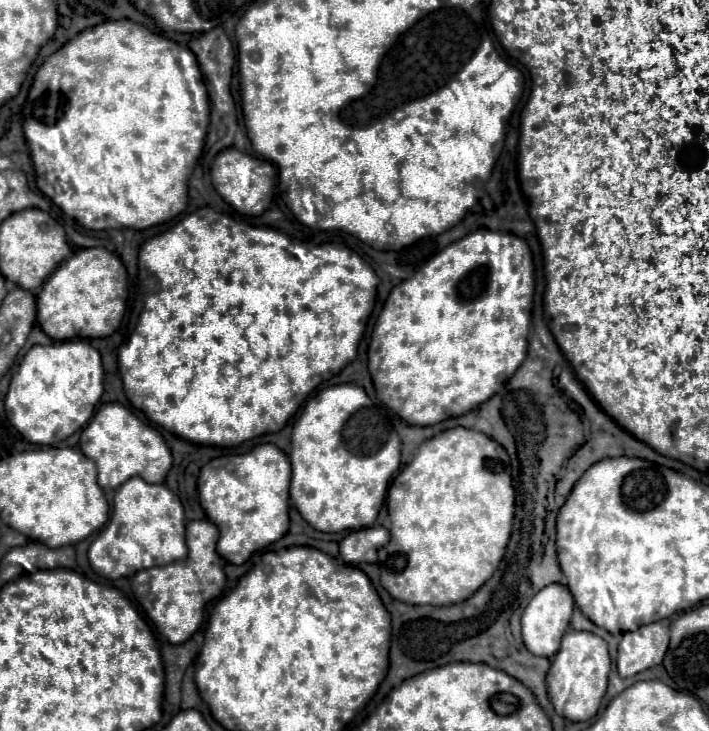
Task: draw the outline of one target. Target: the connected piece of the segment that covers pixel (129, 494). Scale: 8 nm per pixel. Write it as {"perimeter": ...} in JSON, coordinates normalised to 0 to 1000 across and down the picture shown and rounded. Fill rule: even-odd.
{"perimeter":[[[185,653],[165,669],[154,715],[126,748],[131,781],[151,792],[185,789],[199,778],[258,765],[258,759],[264,759],[261,705],[252,680],[233,663],[213,663],[199,653]]]}

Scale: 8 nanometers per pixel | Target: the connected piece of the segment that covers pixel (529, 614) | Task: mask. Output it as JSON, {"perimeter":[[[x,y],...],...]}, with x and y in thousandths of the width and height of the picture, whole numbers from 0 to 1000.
{"perimeter":[[[780,798],[766,803],[740,830],[738,844],[735,844],[735,858],[738,858],[738,877],[743,882],[743,888],[752,896],[763,896],[763,899],[780,899],[788,891],[788,880],[794,866],[803,858],[803,847],[808,839],[808,817],[803,811],[803,806],[797,800]]]}

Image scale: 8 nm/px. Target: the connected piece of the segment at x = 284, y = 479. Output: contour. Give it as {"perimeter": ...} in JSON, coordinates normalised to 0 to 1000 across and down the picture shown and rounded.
{"perimeter":[[[382,606],[362,609],[351,620],[298,628],[281,650],[281,685],[295,713],[309,724],[306,756],[343,773],[360,754],[394,740],[408,724],[408,658],[410,636],[405,622]]]}

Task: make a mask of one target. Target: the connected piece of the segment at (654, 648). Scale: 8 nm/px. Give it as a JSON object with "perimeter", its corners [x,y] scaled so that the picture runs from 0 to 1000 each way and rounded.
{"perimeter":[[[944,847],[907,855],[879,869],[873,880],[870,912],[876,926],[893,926],[921,910],[929,910],[944,885]]]}

